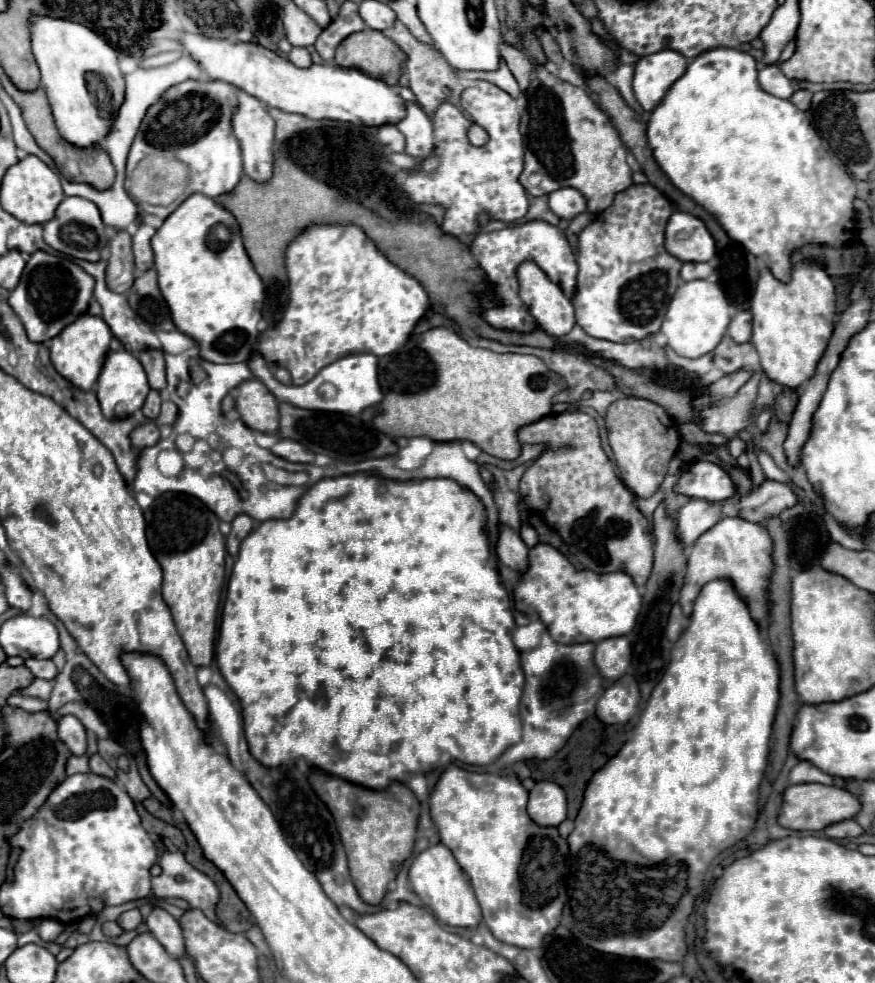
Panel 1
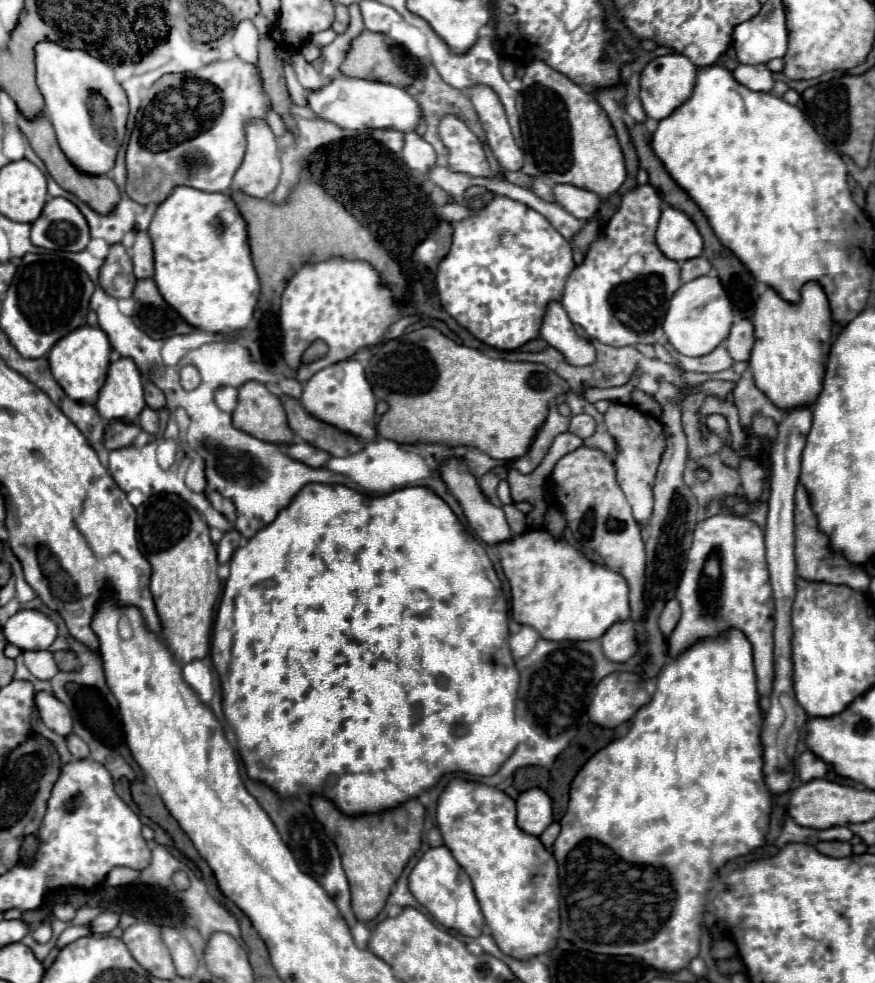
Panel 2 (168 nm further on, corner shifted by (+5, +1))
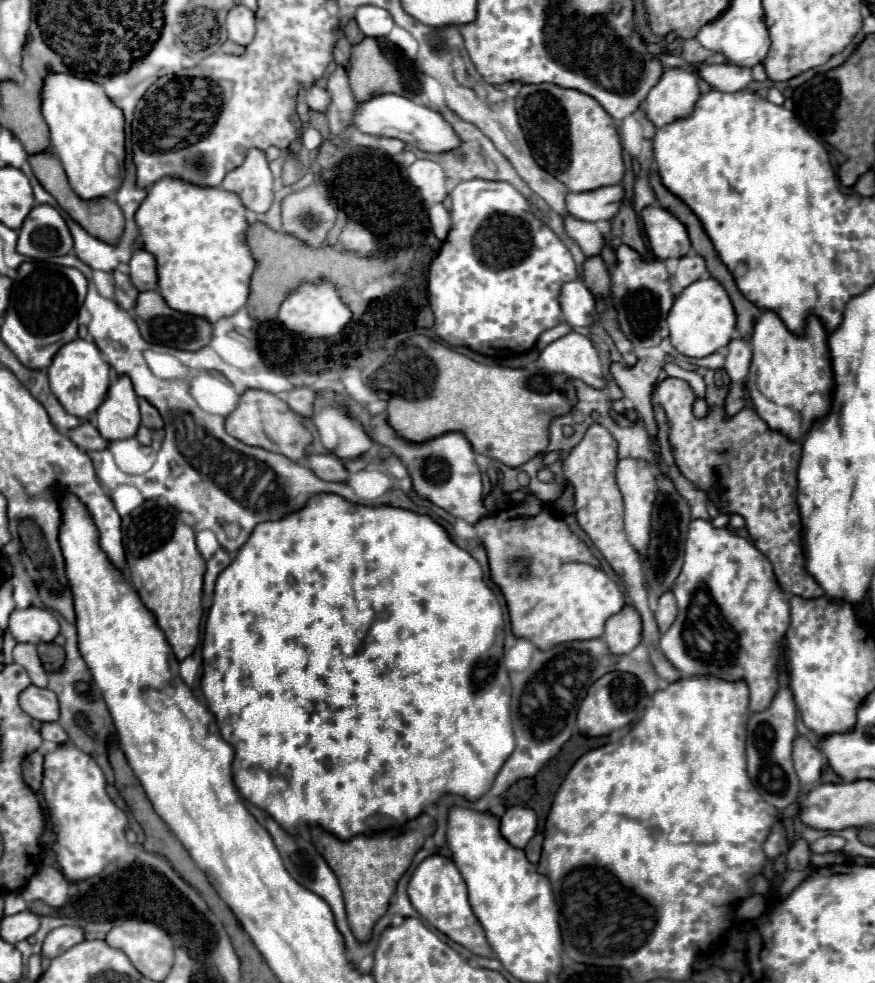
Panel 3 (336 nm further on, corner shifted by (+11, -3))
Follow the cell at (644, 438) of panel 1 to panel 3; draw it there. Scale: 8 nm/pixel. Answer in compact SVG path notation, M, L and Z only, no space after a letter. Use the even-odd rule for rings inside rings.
M620 459L616 467L616 483L624 497L624 529L628 541L640 553L644 553L650 541L650 515L652 515L652 503L656 499L656 471L644 459Z

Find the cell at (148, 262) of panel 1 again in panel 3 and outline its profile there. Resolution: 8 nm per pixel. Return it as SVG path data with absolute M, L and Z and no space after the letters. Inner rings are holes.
M138 249L132 253L132 259L128 263L128 273L138 291L156 289L156 259L146 251Z

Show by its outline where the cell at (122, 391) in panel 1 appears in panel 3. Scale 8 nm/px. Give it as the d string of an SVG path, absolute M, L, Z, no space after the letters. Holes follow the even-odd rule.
M118 375L110 385L104 403L96 411L98 431L108 441L134 437L140 427L138 395L128 375Z

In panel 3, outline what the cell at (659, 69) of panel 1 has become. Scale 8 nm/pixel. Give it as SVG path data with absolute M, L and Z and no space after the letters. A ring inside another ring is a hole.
M670 67L664 69L660 81L650 89L642 107L648 119L656 127L662 127L690 115L698 97L700 89L696 73L680 67Z

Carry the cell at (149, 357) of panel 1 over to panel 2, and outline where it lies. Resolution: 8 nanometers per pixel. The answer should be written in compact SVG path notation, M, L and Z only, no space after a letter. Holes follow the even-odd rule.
M144 381L144 393L146 393L146 405L154 411L160 411L166 407L166 397L164 393L150 381Z

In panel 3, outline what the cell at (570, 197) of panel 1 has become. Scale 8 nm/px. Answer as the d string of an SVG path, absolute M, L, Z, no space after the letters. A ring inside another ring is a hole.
M622 185L600 187L586 193L568 193L566 195L566 209L572 217L582 221L602 221L612 219L624 201Z

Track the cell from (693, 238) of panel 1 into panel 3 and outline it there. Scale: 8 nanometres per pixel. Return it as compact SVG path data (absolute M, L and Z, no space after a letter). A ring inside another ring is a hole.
M652 205L642 211L642 219L644 219L646 235L650 239L652 253L658 259L666 261L670 257L680 259L688 255L692 247L688 239L688 231L670 211Z

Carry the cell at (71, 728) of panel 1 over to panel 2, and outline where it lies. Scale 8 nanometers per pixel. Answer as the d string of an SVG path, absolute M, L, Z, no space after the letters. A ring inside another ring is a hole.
M38 691L34 695L34 703L38 709L38 717L44 721L44 725L58 735L68 735L72 731L72 719L70 719L70 709L52 693L48 691Z

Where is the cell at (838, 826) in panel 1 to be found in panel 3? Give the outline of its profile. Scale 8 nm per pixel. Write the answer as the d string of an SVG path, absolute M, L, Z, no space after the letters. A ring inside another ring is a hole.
M826 835L826 837L816 839L816 841L810 845L810 849L812 849L814 853L828 853L828 851L838 853L838 851L842 851L844 843L846 843L846 841L844 841L842 837L838 837L838 835Z

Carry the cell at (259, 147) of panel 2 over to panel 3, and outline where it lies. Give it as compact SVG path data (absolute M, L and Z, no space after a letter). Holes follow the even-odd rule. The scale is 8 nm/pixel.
M260 149L248 151L244 163L230 171L222 181L222 189L236 193L242 205L254 213L264 213L270 209L274 199L272 187L274 177L268 167L266 153Z

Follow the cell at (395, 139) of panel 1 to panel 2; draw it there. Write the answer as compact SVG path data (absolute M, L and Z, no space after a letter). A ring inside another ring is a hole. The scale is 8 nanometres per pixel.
M386 129L382 135L384 135L384 145L386 145L390 151L394 151L394 153L402 151L402 147L404 147L404 135L402 135L400 131L396 131L396 129Z

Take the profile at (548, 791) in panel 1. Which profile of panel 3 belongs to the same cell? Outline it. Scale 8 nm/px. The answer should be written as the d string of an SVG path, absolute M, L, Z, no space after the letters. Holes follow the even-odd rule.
M520 805L506 809L506 813L500 819L500 831L504 839L518 849L524 849L526 843L534 837L536 825L538 825L536 813L530 807Z

